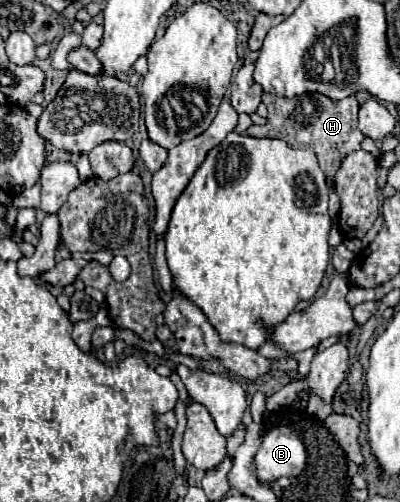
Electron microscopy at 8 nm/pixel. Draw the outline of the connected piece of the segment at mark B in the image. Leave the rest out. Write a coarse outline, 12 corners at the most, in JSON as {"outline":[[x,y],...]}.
{"outline":[[285,425],[271,429],[259,453],[261,483],[297,477],[303,441]]}

